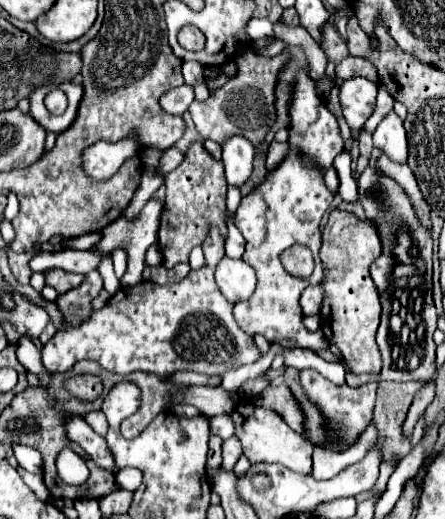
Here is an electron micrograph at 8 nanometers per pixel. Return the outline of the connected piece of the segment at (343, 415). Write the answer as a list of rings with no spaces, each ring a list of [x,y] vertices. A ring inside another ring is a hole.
[[[306,369],[306,371],[300,371],[300,385],[302,385],[306,397],[310,399],[310,403],[314,403],[326,419],[328,441],[324,441],[322,447],[326,447],[330,451],[344,451],[350,445],[354,445],[358,441],[360,433],[366,429],[366,425],[372,419],[376,383],[366,383],[360,387],[348,387],[348,385],[340,387],[340,385],[334,385],[328,379],[324,379],[318,371]]]

